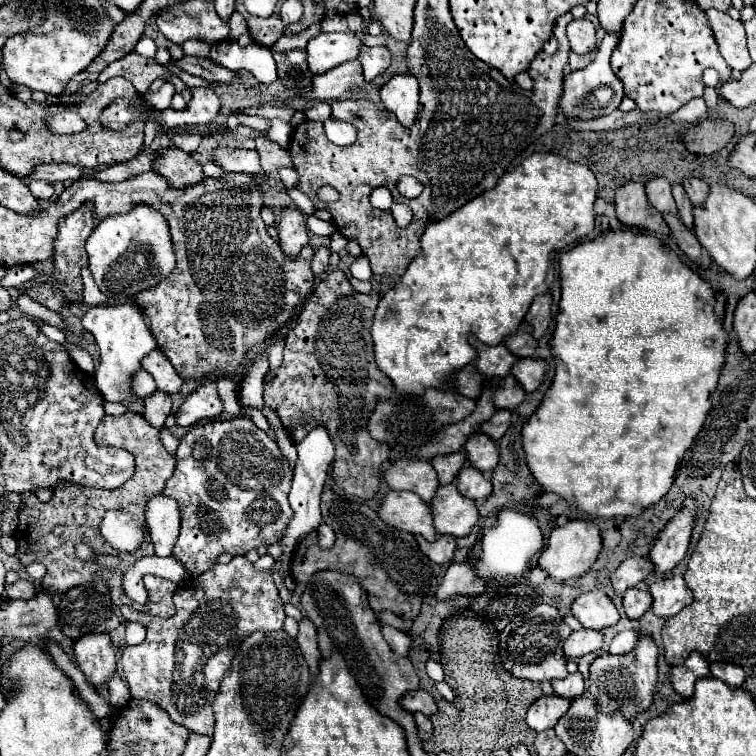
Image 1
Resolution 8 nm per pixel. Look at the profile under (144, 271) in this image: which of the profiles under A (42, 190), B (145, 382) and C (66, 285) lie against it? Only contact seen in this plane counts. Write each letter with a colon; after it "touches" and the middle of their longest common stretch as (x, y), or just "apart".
A: apart
B: apart
C: touches (86, 241)

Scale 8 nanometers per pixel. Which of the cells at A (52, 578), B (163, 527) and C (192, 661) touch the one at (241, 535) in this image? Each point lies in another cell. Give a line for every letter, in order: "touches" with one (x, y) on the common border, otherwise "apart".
A: touches (172, 474)
B: touches (179, 519)
C: touches (201, 574)

